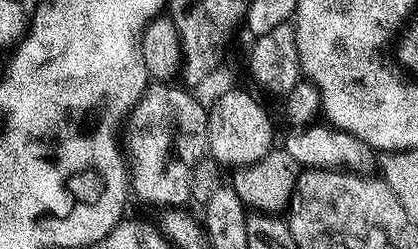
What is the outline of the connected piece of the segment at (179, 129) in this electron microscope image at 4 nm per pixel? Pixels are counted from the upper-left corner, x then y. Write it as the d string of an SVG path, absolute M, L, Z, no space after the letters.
M170 82L151 83L131 113L124 134L133 195L166 210L191 203L194 171L208 156L207 105L202 105L193 91L174 86Z

